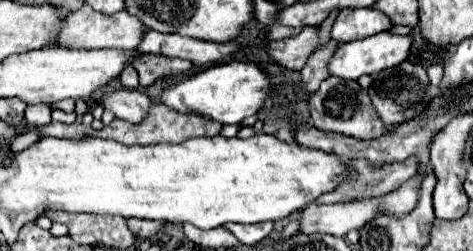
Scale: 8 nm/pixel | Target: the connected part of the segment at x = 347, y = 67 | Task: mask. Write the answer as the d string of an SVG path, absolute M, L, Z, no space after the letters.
M390 31L376 33L374 37L366 37L366 41L352 41L352 43L342 43L330 61L328 69L332 75L338 75L342 79L358 79L362 75L376 75L384 69L398 67L404 63L412 53L412 37L410 35L394 35Z

